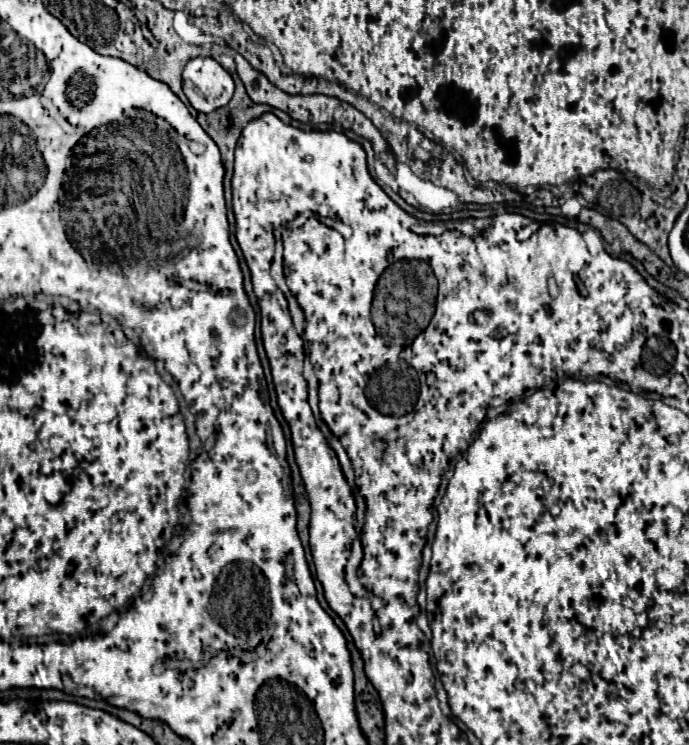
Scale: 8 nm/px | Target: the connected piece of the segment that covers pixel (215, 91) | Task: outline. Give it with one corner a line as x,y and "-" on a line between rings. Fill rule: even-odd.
192,58
182,74
182,90
198,112
206,112
206,106
228,104
234,80
214,58

